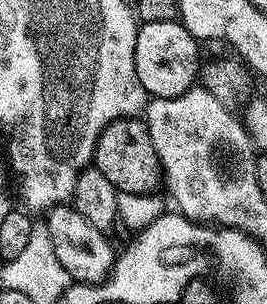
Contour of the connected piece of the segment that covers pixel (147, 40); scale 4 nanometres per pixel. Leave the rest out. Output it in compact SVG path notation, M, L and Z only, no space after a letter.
M181 20L165 21L164 23L141 22L136 35L136 75L144 87L144 91L151 98L155 97L179 97L184 95L188 90L195 88L197 79L200 77L200 65L198 69L198 48L200 42L197 37L192 36L189 31L182 26Z

